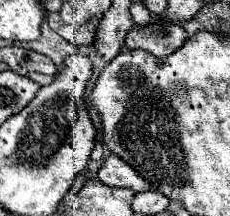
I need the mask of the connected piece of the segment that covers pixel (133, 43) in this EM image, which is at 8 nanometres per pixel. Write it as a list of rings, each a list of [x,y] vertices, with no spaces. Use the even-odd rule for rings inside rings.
[[[133,25],[133,29],[125,37],[125,49],[143,49],[149,51],[155,57],[167,57],[183,47],[187,41],[187,33],[179,25],[147,25],[139,27]]]

